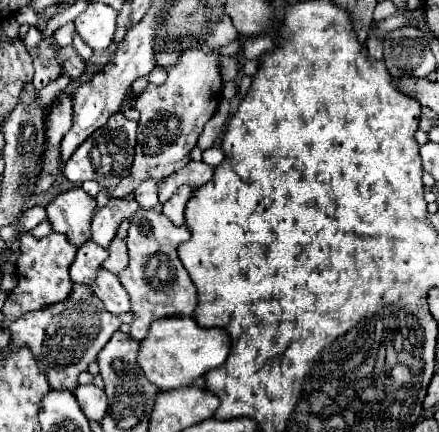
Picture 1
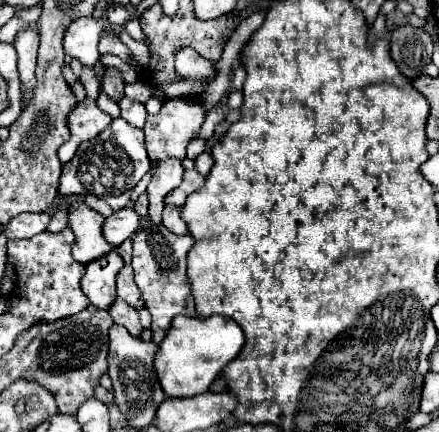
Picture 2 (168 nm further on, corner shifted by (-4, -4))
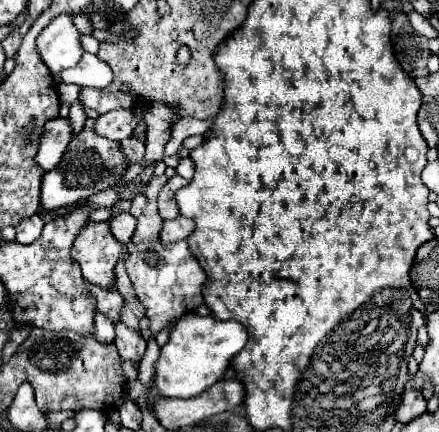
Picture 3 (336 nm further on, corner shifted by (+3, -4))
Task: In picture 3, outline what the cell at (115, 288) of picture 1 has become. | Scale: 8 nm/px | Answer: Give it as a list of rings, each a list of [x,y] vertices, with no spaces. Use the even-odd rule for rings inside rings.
[[[122,322],[116,324],[116,340],[114,340],[118,354],[122,360],[130,360],[134,366],[138,366],[138,362],[142,360],[144,352],[146,352],[146,340],[136,332],[126,328]]]

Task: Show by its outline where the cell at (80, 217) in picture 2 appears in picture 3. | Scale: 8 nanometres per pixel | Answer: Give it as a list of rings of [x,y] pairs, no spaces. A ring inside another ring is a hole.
[[[88,222],[72,246],[72,258],[80,264],[84,280],[104,290],[114,288],[114,266],[126,260],[126,246],[116,242],[108,222]]]

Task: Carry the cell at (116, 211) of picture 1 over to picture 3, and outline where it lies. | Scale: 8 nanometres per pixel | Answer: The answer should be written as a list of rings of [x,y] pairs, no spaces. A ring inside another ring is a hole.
[[[118,214],[116,218],[110,220],[110,230],[116,240],[120,240],[122,244],[128,244],[136,230],[136,218],[132,214]]]

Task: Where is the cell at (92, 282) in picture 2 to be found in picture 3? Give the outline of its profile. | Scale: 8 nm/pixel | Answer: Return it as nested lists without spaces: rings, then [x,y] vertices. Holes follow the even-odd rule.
[[[92,288],[90,294],[96,298],[96,310],[110,316],[114,322],[120,322],[120,310],[124,306],[122,296],[118,294],[118,290],[104,290],[104,288]]]

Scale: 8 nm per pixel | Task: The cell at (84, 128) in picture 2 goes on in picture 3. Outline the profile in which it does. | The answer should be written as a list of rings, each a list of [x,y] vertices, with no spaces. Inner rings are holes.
[[[54,118],[52,122],[44,124],[44,134],[40,138],[36,164],[40,164],[46,172],[54,170],[70,142],[70,124],[66,118]]]

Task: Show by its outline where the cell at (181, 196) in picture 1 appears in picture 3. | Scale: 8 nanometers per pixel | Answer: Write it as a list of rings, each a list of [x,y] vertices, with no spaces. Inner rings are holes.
[[[180,216],[176,220],[164,220],[162,232],[160,232],[160,240],[164,244],[170,244],[170,242],[186,240],[192,232],[194,232],[194,222],[184,218],[184,216]]]

